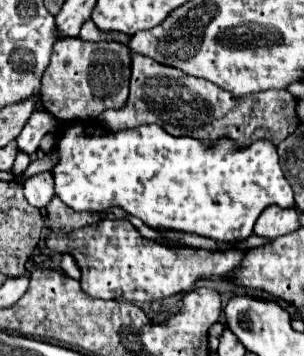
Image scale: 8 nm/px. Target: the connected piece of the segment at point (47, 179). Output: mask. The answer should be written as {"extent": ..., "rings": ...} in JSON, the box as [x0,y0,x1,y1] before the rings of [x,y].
{"extent":[24,171,54,209],"rings":[[[50,171],[38,173],[24,183],[24,197],[36,209],[46,209],[46,205],[54,199],[54,179]]]}

